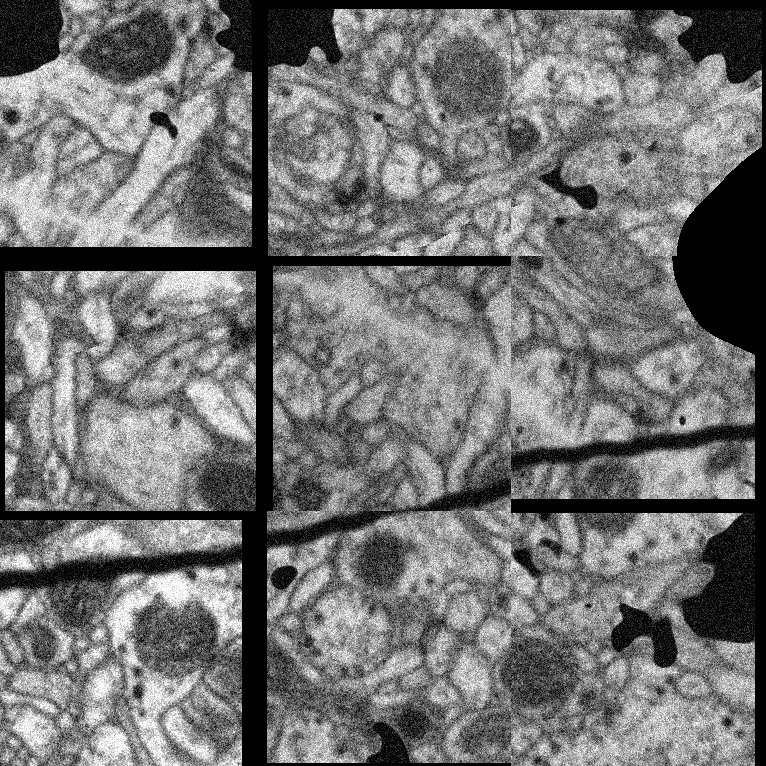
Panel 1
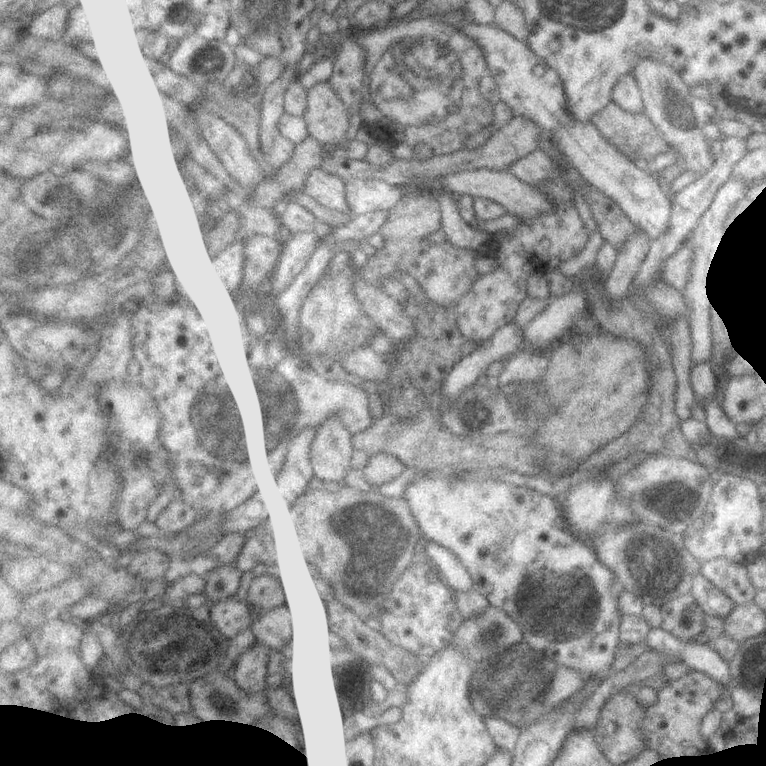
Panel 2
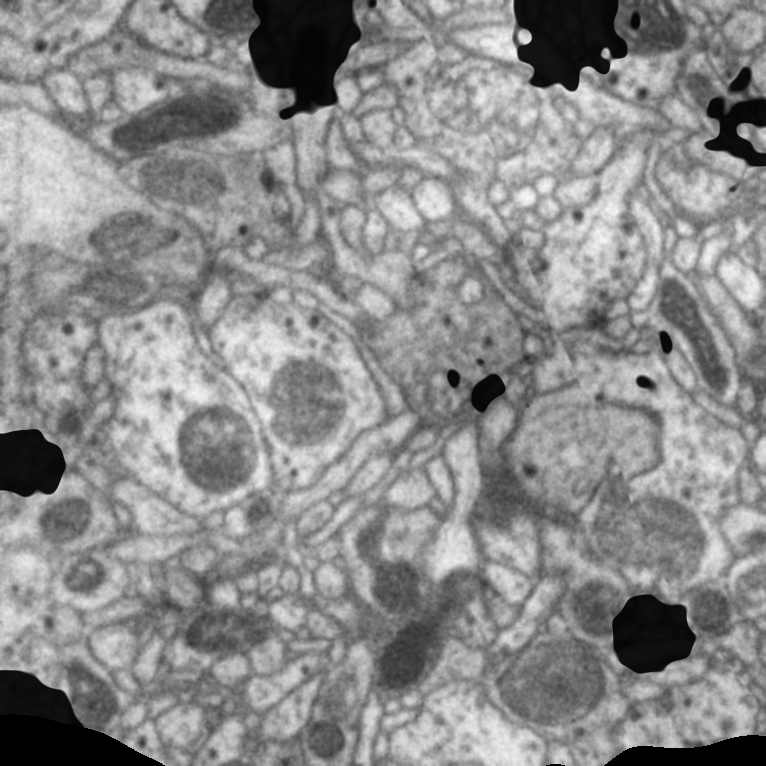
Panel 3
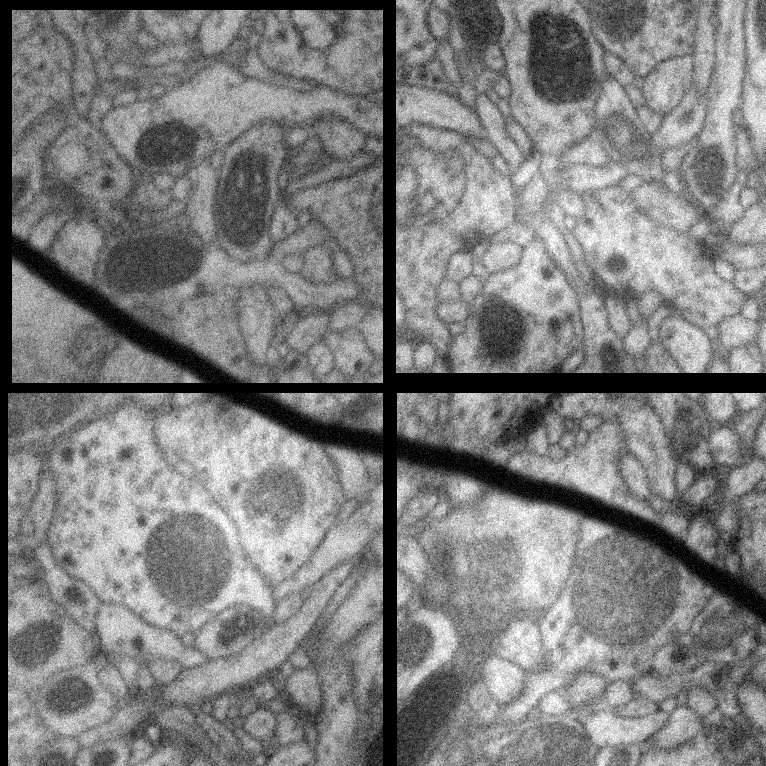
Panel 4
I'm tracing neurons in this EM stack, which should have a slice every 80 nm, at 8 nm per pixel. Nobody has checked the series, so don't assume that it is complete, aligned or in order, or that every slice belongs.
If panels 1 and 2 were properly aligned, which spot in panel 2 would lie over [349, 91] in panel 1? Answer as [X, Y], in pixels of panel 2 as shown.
[377, 21]

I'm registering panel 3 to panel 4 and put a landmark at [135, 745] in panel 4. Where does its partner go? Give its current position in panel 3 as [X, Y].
[161, 630]

